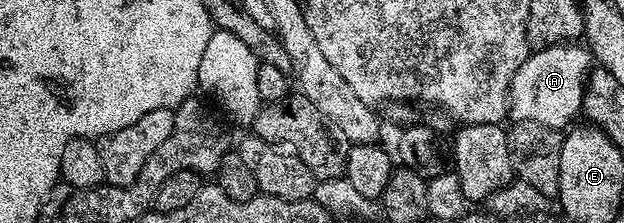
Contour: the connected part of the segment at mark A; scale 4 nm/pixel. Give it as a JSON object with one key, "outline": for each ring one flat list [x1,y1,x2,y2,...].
{"outline":[[578,42,554,43,552,47,540,47,532,50,527,59,517,69,517,73,511,82,511,88,507,94,509,100,509,115,512,120,533,121,537,125,554,127,556,129,567,129,572,126,571,118,577,116,583,109,583,85,593,67,593,56,586,46]]}

